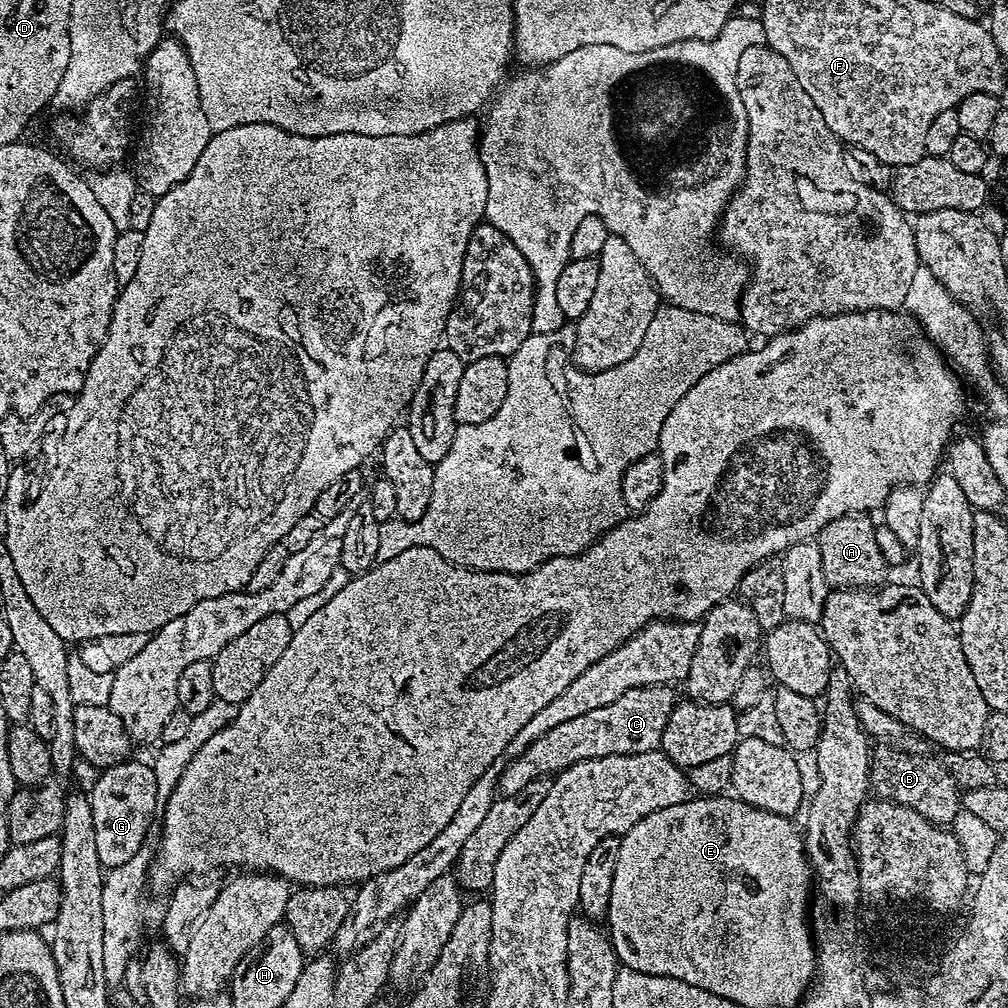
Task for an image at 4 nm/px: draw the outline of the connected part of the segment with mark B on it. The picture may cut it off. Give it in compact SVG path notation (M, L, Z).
M880 746L871 753L870 788L879 799L901 804L926 818L931 824L952 826L962 810L964 793L990 788L997 783L997 765L984 754L941 751L940 756L903 752L900 746Z

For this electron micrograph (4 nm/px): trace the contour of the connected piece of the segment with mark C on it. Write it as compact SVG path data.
M667 684L631 688L626 690L626 694L622 694L622 698L610 702L610 706L598 706L598 710L590 710L590 714L582 714L571 722L561 722L559 726L554 726L554 730L546 730L546 734L542 734L542 738L538 738L521 756L510 761L507 765L509 768L499 777L499 791L505 796L513 796L522 791L530 782L555 777L557 774L565 772L570 766L590 758L646 754L657 751L662 738L662 730L666 730L666 722L678 703L678 697L672 691L673 689Z

